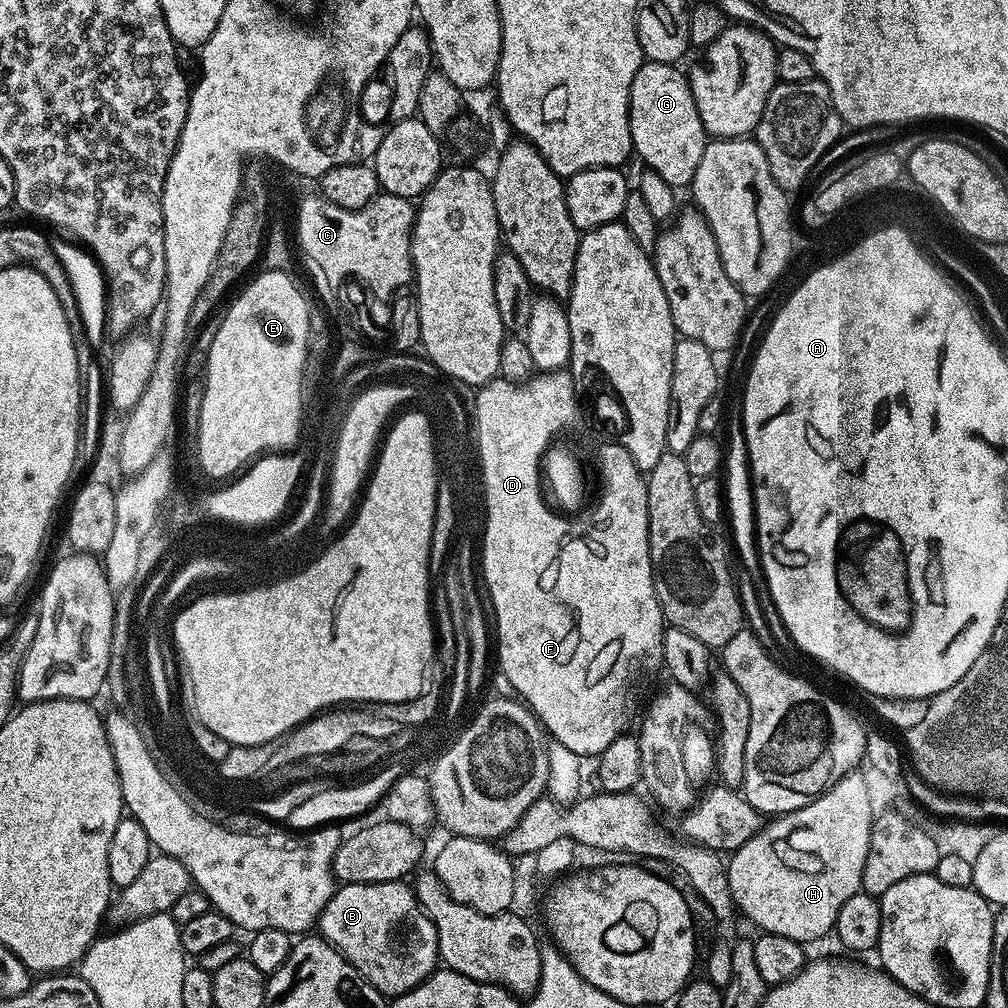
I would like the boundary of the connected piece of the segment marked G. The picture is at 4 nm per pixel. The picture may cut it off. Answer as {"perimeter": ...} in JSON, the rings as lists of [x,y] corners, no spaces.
{"perimeter":[[[645,62],[641,64],[638,74],[634,78],[632,83],[632,89],[630,90],[630,98],[628,99],[628,129],[632,135],[632,146],[635,155],[641,156],[645,161],[643,162],[647,167],[653,168],[668,185],[678,188],[678,186],[684,184],[684,186],[691,185],[692,180],[695,178],[695,172],[698,170],[698,164],[702,161],[702,154],[704,146],[706,143],[706,129],[703,122],[700,120],[700,115],[698,114],[698,106],[694,102],[694,94],[692,93],[692,85],[690,83],[689,77],[684,76],[678,70],[679,67],[675,63],[673,64],[660,64]]]}

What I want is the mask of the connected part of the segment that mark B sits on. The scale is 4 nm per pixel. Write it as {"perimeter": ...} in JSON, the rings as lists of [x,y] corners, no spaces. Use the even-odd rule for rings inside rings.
{"perimeter":[[[398,880],[381,884],[345,883],[337,887],[318,921],[323,939],[336,947],[385,998],[409,992],[434,971],[434,952],[429,937],[427,940],[420,936],[420,927],[426,924],[426,916],[415,891],[406,885]],[[396,928],[408,928],[404,932],[404,948],[388,948],[388,936],[394,935]]]}

